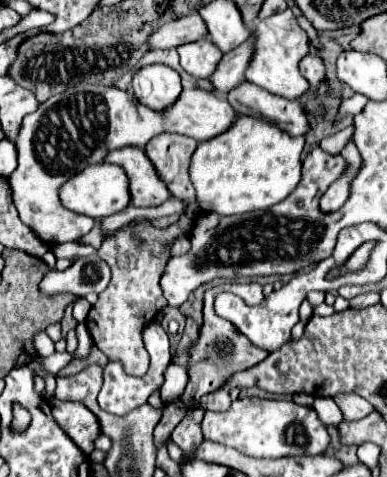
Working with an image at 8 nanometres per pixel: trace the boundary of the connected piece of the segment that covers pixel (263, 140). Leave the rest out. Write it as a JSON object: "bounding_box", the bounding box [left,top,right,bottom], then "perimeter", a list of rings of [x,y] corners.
{"bounding_box":[189,115,305,215],"perimeter":[[[237,115],[233,125],[217,135],[215,139],[203,141],[197,145],[191,165],[189,177],[195,187],[195,201],[203,211],[213,211],[219,215],[239,215],[257,209],[269,209],[271,205],[283,201],[301,179],[301,151],[305,137],[291,137],[283,129],[277,129],[273,123],[259,117]]]}

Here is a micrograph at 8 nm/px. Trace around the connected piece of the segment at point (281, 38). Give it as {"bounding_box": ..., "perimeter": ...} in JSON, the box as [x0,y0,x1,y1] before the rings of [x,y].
{"bounding_box":[245,9,309,99],"perimeter":[[[291,9],[271,15],[269,21],[259,19],[253,27],[253,37],[255,37],[255,47],[253,47],[255,51],[253,51],[253,61],[249,61],[249,69],[245,69],[245,79],[285,99],[301,97],[309,89],[309,83],[299,73],[297,65],[299,59],[309,53],[309,39],[307,33],[297,25]]]}

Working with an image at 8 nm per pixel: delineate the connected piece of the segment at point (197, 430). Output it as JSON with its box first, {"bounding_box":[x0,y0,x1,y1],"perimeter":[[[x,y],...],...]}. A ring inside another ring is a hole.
{"bounding_box":[171,407,205,451],"perimeter":[[[193,407],[187,411],[187,415],[181,419],[181,423],[175,427],[175,431],[171,433],[171,441],[175,445],[179,445],[179,449],[191,451],[193,447],[197,447],[199,441],[203,441],[201,427],[199,427],[203,415],[205,415],[203,407]]]}

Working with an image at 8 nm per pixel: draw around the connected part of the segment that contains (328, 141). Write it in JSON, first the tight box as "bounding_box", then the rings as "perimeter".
{"bounding_box":[319,127,353,155],"perimeter":[[[347,127],[347,129],[343,129],[343,131],[339,131],[339,133],[331,135],[331,137],[325,137],[319,147],[321,147],[323,151],[331,153],[331,155],[337,155],[337,153],[341,153],[341,149],[347,145],[347,139],[349,139],[351,135],[353,135],[353,127]]]}

